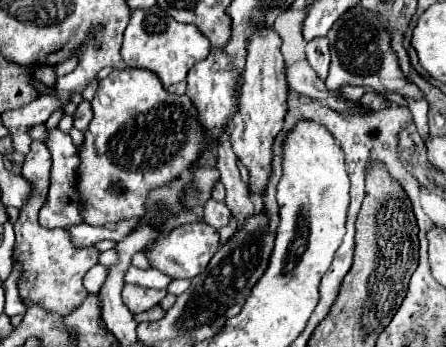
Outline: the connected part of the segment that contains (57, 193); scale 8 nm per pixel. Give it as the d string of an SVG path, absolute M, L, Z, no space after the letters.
M57 127L47 129L45 145L51 151L53 167L51 167L51 185L49 185L47 201L39 211L39 223L47 229L79 225L83 221L79 219L79 199L75 199L75 163L79 163L79 159L75 159L75 145L73 145L71 137L67 133L63 133L61 129L57 129Z

